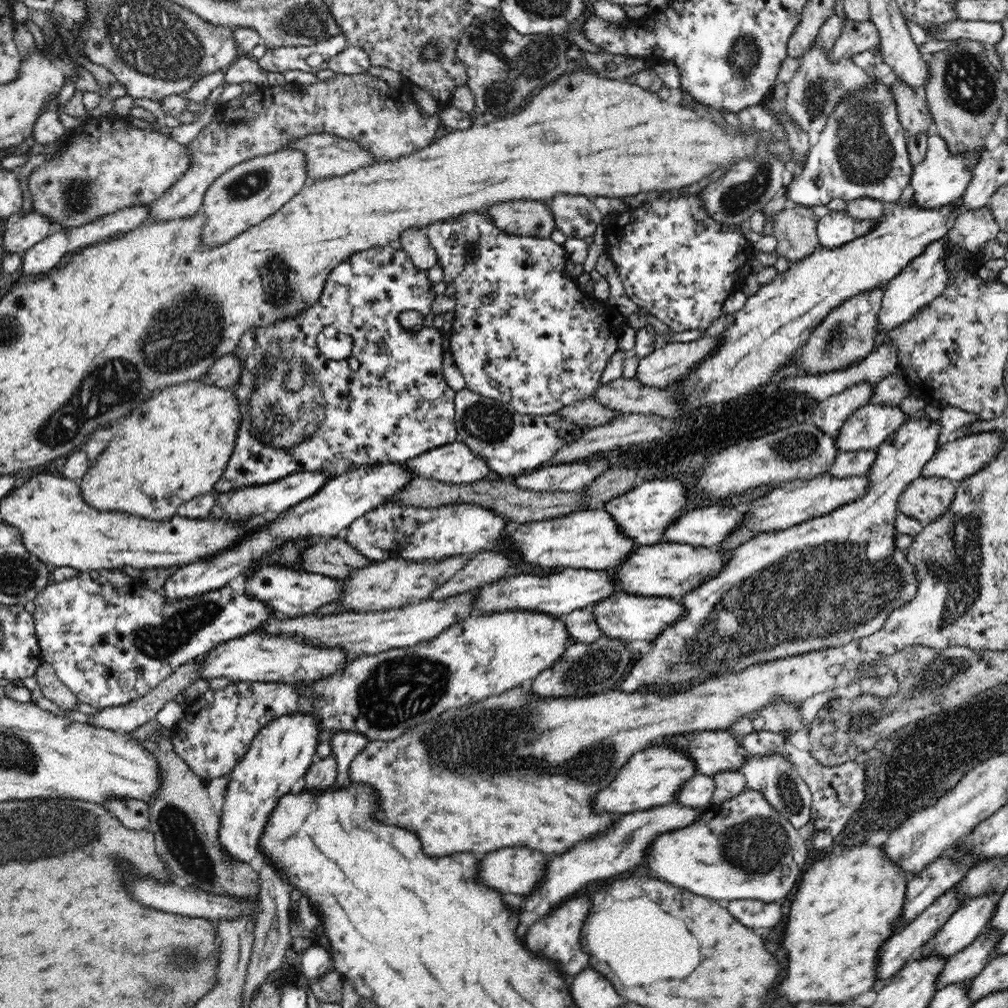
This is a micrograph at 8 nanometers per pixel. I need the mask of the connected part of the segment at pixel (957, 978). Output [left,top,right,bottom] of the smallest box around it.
[936,932,1002,988]

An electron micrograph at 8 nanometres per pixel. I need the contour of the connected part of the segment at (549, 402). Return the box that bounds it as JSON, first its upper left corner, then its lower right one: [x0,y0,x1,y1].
[425,213,632,415]

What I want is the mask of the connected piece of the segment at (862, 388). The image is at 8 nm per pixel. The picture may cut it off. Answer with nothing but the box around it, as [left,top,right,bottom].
[811,383,872,437]

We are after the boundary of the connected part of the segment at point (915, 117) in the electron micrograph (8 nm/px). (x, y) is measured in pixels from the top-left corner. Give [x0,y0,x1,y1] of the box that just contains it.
[890,77,933,134]

